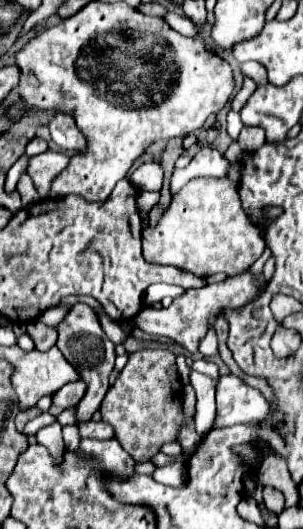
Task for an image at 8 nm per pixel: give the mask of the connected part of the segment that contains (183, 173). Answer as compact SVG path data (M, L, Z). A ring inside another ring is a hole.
M201 147L185 169L175 169L171 177L171 193L179 191L194 177L225 177L231 163L213 147Z

